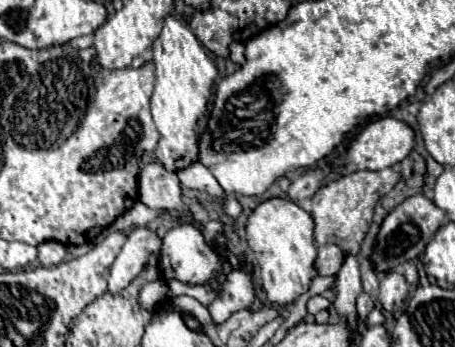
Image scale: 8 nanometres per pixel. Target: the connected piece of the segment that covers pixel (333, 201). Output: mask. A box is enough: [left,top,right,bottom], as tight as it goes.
[313,169,399,255]

